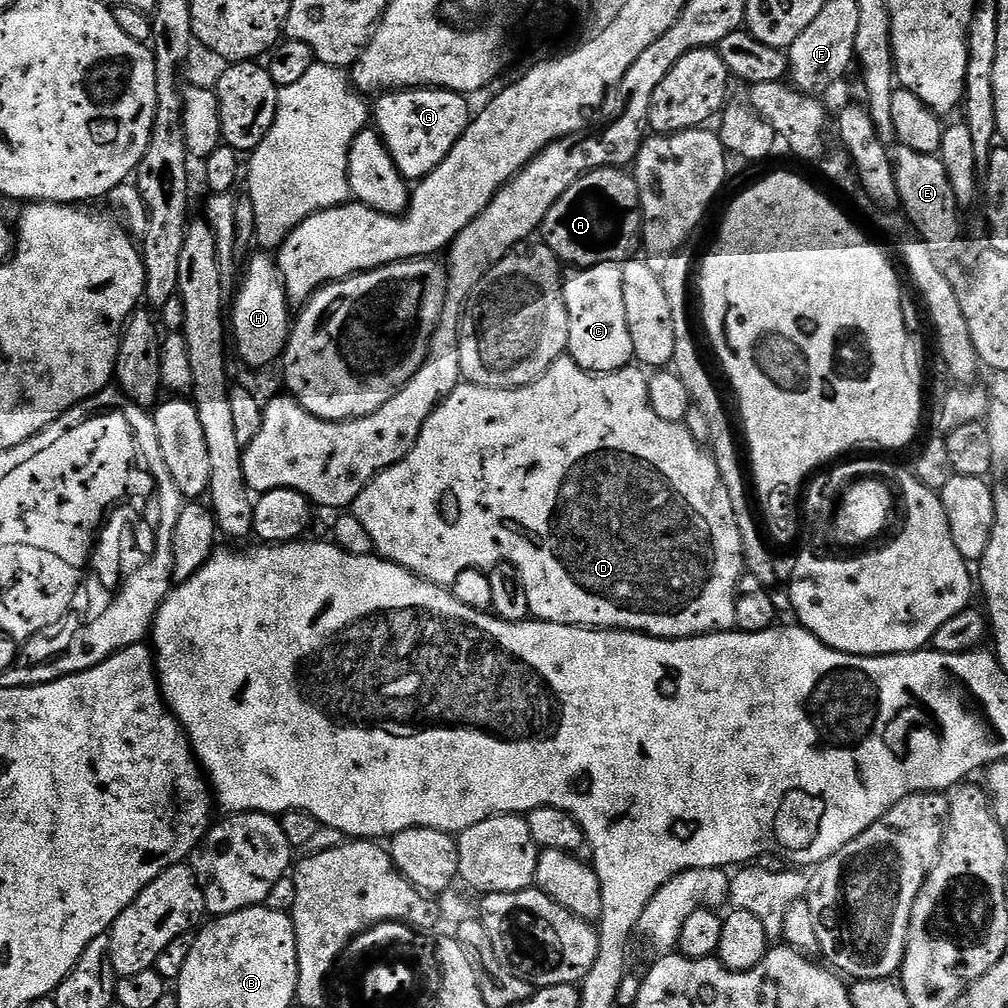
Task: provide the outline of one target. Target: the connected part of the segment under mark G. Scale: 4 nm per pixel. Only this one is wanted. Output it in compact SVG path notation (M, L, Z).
M401 88L375 97L374 128L384 140L392 161L409 182L419 182L446 158L470 123L470 111L463 95L449 88Z

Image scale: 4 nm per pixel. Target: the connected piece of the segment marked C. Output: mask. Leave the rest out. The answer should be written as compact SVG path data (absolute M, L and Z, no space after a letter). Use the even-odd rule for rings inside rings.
M620 264L572 268L563 273L562 283L568 311L567 355L582 370L593 374L629 367L634 360L634 342L630 342L630 326L626 326Z

